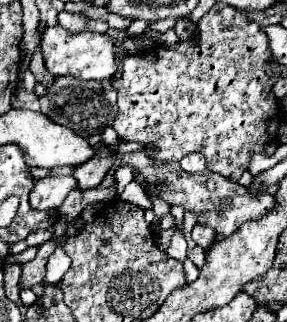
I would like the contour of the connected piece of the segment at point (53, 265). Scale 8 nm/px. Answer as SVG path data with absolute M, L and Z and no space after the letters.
M61 246L49 256L47 262L47 274L45 274L45 282L59 282L63 278L63 274L67 272L71 260L67 258L67 254L61 250Z

